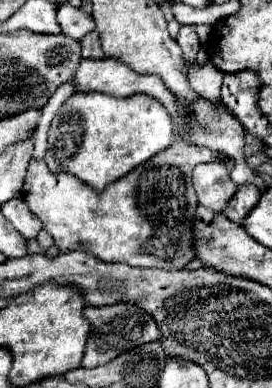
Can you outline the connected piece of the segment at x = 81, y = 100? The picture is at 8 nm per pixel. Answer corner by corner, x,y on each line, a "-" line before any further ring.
74,93
56,113
48,131
44,161
52,173
68,171
94,191
104,191
134,167
170,147
174,125
164,105
146,95
116,99
106,93

